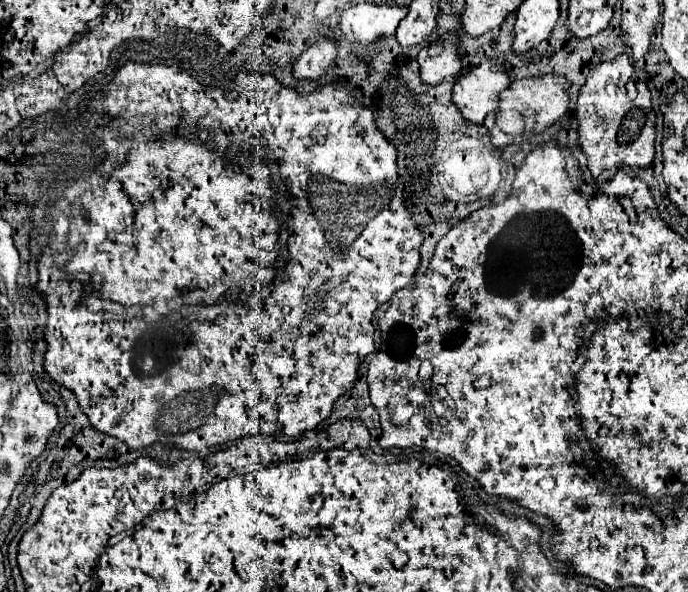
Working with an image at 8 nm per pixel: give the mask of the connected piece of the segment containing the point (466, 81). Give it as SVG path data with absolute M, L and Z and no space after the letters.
M485 59L469 73L461 73L453 85L453 103L463 119L481 125L485 115L497 107L499 93L507 89L511 79L501 59Z

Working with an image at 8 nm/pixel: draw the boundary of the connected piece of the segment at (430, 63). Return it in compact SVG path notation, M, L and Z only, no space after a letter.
M445 35L443 41L421 49L417 55L417 65L421 69L421 79L427 85L439 85L461 73L461 61L453 37Z

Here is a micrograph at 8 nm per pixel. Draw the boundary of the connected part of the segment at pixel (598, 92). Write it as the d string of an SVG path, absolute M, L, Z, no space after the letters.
M619 55L613 61L597 65L577 97L577 133L583 155L587 155L587 167L593 177L599 177L609 169L645 169L655 155L655 111L651 103L651 91L645 83L635 83L639 73L631 67L627 55Z

